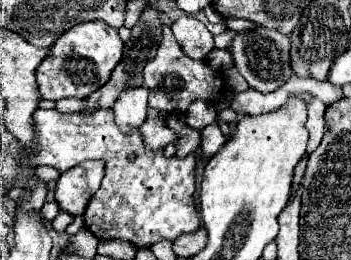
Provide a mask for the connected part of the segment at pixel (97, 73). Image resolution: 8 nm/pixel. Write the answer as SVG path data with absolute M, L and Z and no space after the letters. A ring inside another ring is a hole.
M82 22L64 32L62 38L56 40L52 52L36 70L38 90L40 96L46 100L60 100L60 98L86 98L88 94L102 88L116 64L122 58L124 42L120 40L118 32L104 22Z

